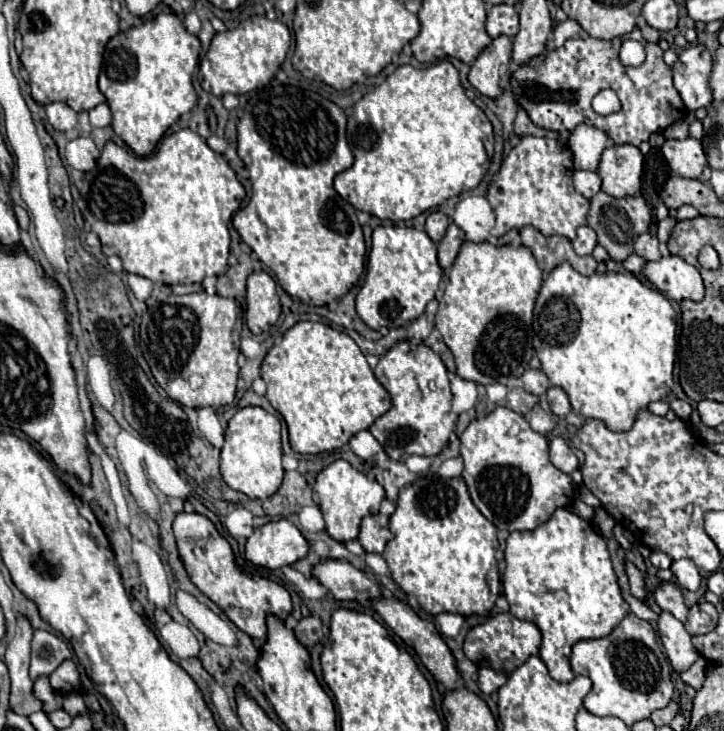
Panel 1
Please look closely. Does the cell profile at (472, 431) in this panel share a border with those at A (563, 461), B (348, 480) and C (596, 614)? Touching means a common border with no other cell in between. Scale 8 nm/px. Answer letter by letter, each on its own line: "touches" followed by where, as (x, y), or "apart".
A: touches (551, 461)
B: apart
C: touches (542, 522)

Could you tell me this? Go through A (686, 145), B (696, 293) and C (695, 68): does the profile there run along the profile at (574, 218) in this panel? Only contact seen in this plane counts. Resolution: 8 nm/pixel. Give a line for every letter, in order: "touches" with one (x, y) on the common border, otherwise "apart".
A: apart
B: apart
C: apart

